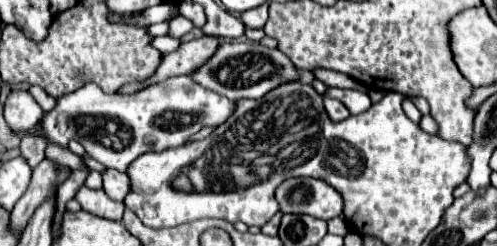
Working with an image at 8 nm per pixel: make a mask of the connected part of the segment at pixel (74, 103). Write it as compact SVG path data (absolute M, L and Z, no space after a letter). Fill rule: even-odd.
M188 75L170 77L130 95L108 95L96 83L86 83L78 91L56 99L54 109L46 111L38 123L42 135L22 137L20 151L22 157L36 167L46 157L48 145L68 147L74 139L82 143L86 153L104 167L126 171L128 165L146 151L162 151L166 147L182 145L204 125L222 125L232 109L232 101L208 91Z

